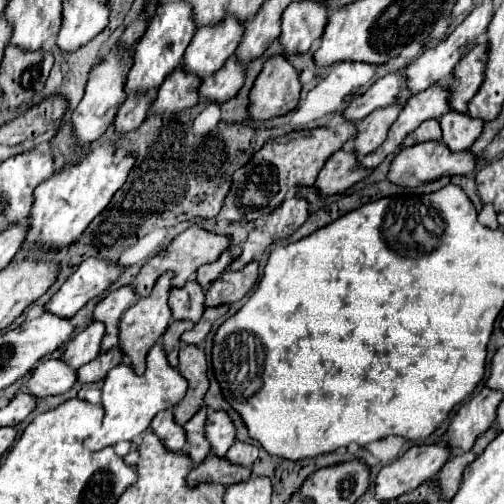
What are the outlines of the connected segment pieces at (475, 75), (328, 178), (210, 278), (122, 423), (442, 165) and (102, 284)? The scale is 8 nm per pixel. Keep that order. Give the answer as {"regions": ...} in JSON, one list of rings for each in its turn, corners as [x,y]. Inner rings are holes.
{"regions":[[[[488,42],[476,44],[454,68],[454,80],[450,82],[450,104],[458,112],[466,112],[470,98],[482,86],[482,78],[486,72],[486,58],[488,58]]],[[[338,150],[324,164],[314,186],[324,196],[338,194],[338,192],[344,192],[346,188],[354,186],[356,182],[364,180],[370,174],[372,174],[372,170],[362,170],[362,166],[358,166],[358,156],[354,156],[354,150],[352,152]]],[[[225,251],[222,256],[216,260],[216,262],[212,262],[212,264],[206,264],[206,266],[202,266],[200,270],[198,270],[198,282],[200,282],[200,286],[206,290],[228,266],[230,266],[230,262],[234,260],[234,256],[232,256],[232,252]]],[[[158,342],[146,356],[146,372],[142,376],[130,370],[130,364],[118,364],[112,368],[104,380],[102,388],[102,406],[106,410],[104,422],[98,430],[98,436],[90,436],[84,446],[88,450],[100,450],[106,446],[114,446],[120,440],[134,440],[140,436],[152,422],[152,418],[166,408],[174,408],[186,394],[188,386],[178,368],[172,368],[166,358],[164,346]]],[[[430,140],[430,142],[420,142],[412,148],[404,148],[390,166],[388,180],[396,182],[400,186],[418,186],[422,182],[432,182],[440,176],[454,176],[454,174],[472,174],[476,170],[476,158],[470,150],[462,152],[452,152],[450,148],[444,146],[442,140]]],[[[88,258],[62,284],[58,294],[50,298],[46,310],[64,318],[72,318],[84,304],[88,304],[92,298],[100,296],[106,288],[110,288],[122,276],[122,272],[124,268],[118,262]]]]}

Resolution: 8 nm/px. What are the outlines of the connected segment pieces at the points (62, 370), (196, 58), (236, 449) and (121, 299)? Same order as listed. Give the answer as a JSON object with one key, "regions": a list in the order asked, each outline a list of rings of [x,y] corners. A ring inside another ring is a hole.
{"regions":[[[[50,358],[32,372],[26,390],[36,398],[42,398],[52,394],[64,394],[74,386],[74,382],[76,382],[76,370],[70,368],[70,364],[60,358],[58,360]]],[[[226,18],[218,26],[198,28],[184,52],[182,70],[198,78],[214,74],[234,54],[240,38],[242,26],[234,18]]],[[[236,440],[230,446],[226,458],[230,462],[234,462],[234,464],[240,464],[240,466],[252,466],[254,460],[258,458],[258,446],[248,444],[248,442],[242,442],[242,440]]],[[[122,286],[112,290],[104,300],[100,300],[94,308],[94,320],[106,324],[106,334],[102,338],[102,352],[118,346],[118,322],[120,316],[138,300],[134,286]]]]}

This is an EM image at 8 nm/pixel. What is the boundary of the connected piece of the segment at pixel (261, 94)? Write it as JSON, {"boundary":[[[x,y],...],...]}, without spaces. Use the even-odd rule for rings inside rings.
{"boundary":[[[278,54],[272,56],[262,72],[258,74],[252,90],[250,90],[250,118],[252,120],[270,120],[276,116],[284,116],[296,108],[300,96],[298,72],[290,66],[290,62]]]}

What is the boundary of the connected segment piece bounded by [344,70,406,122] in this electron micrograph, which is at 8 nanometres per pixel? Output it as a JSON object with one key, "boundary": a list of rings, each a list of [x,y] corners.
{"boundary":[[[402,70],[390,72],[382,78],[378,78],[362,96],[358,96],[354,102],[350,102],[350,106],[344,110],[344,118],[358,122],[362,118],[366,118],[370,112],[374,112],[376,108],[388,106],[396,102],[396,96],[406,90],[406,78],[402,78]]]}

